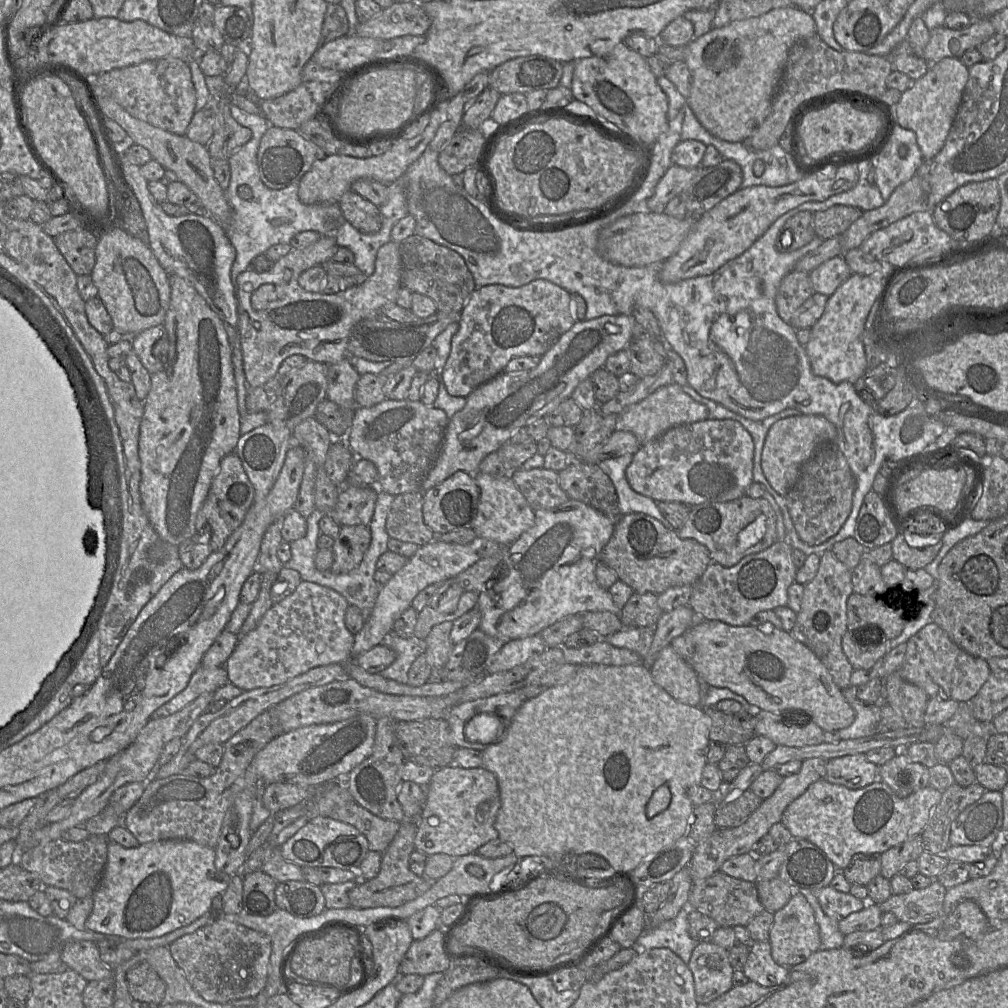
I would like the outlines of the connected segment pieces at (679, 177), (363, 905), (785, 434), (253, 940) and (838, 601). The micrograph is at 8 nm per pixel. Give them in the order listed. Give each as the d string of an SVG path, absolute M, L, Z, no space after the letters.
M672 164L659 180L653 196L646 202L645 210L661 213L667 203L687 188L696 174L696 169L689 169Z
M404 821L385 852L382 853L382 861L379 873L376 877L366 881L359 880L358 884L349 893L349 904L356 909L397 907L412 901L424 894L431 887L431 881L425 876L415 875L409 868L409 859L415 848L415 837L418 830L418 822Z
M820 415L790 416L775 422L769 429L761 456L761 467L771 486L786 496L796 484L801 467L822 444L835 442L836 428Z
M225 916L176 939L168 949L191 986L209 1002L224 1004L254 998L266 985L272 950L270 938Z
M827 550L820 556L815 577L803 586L801 607L791 634L820 659L835 684L842 690L846 689L851 686L851 675L854 670L842 648L842 638L848 631L847 601L854 592L852 570Z

